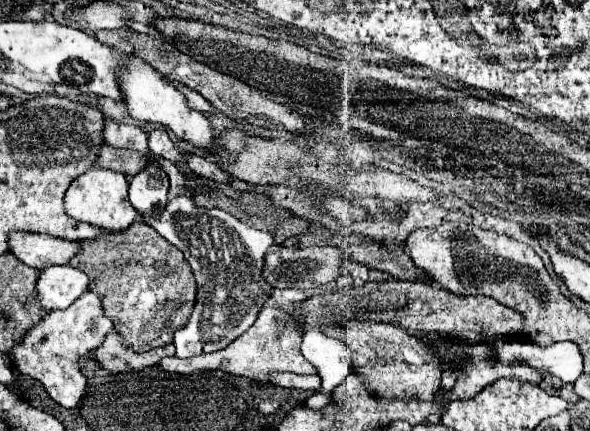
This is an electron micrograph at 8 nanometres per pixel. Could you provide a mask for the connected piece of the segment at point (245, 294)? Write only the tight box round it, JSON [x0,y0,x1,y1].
[142,195,272,359]

